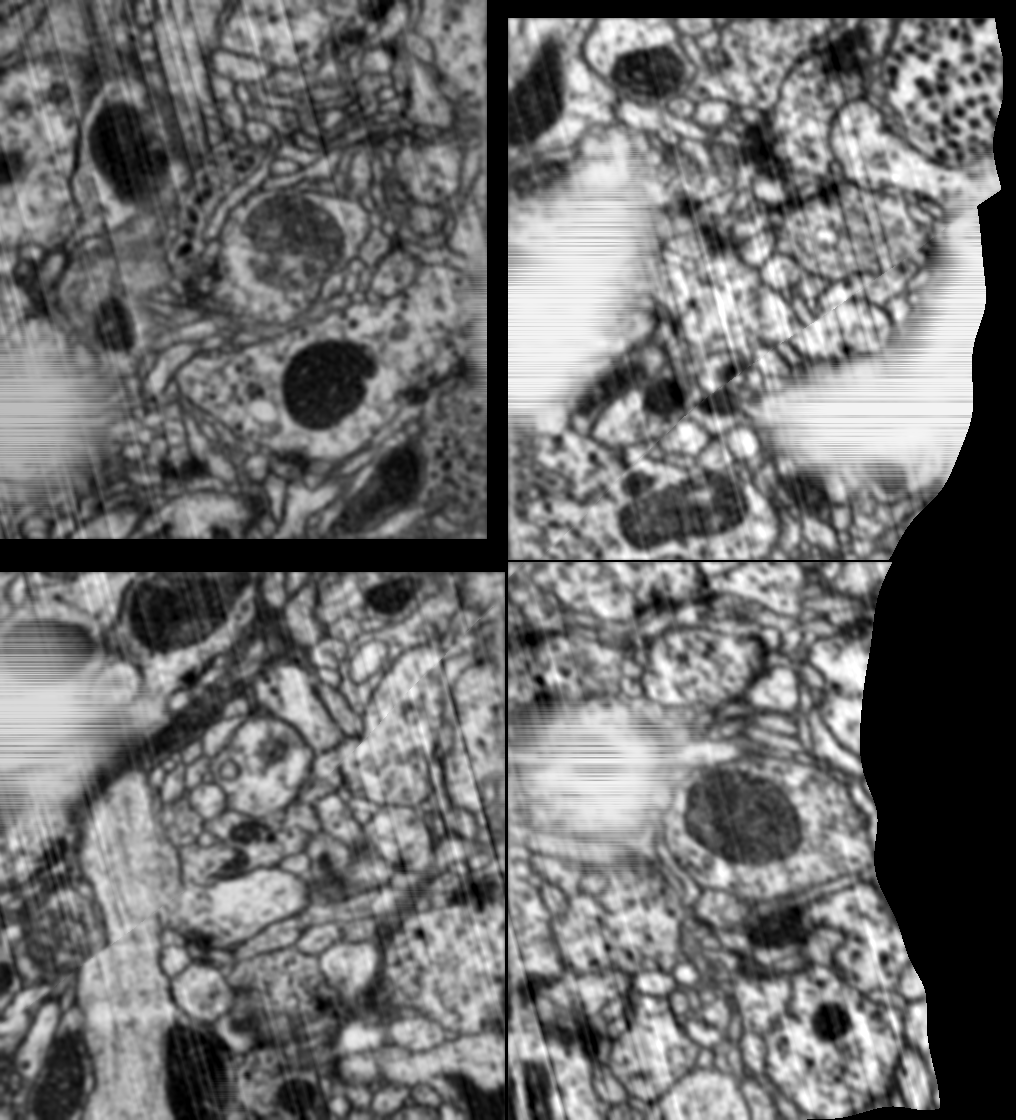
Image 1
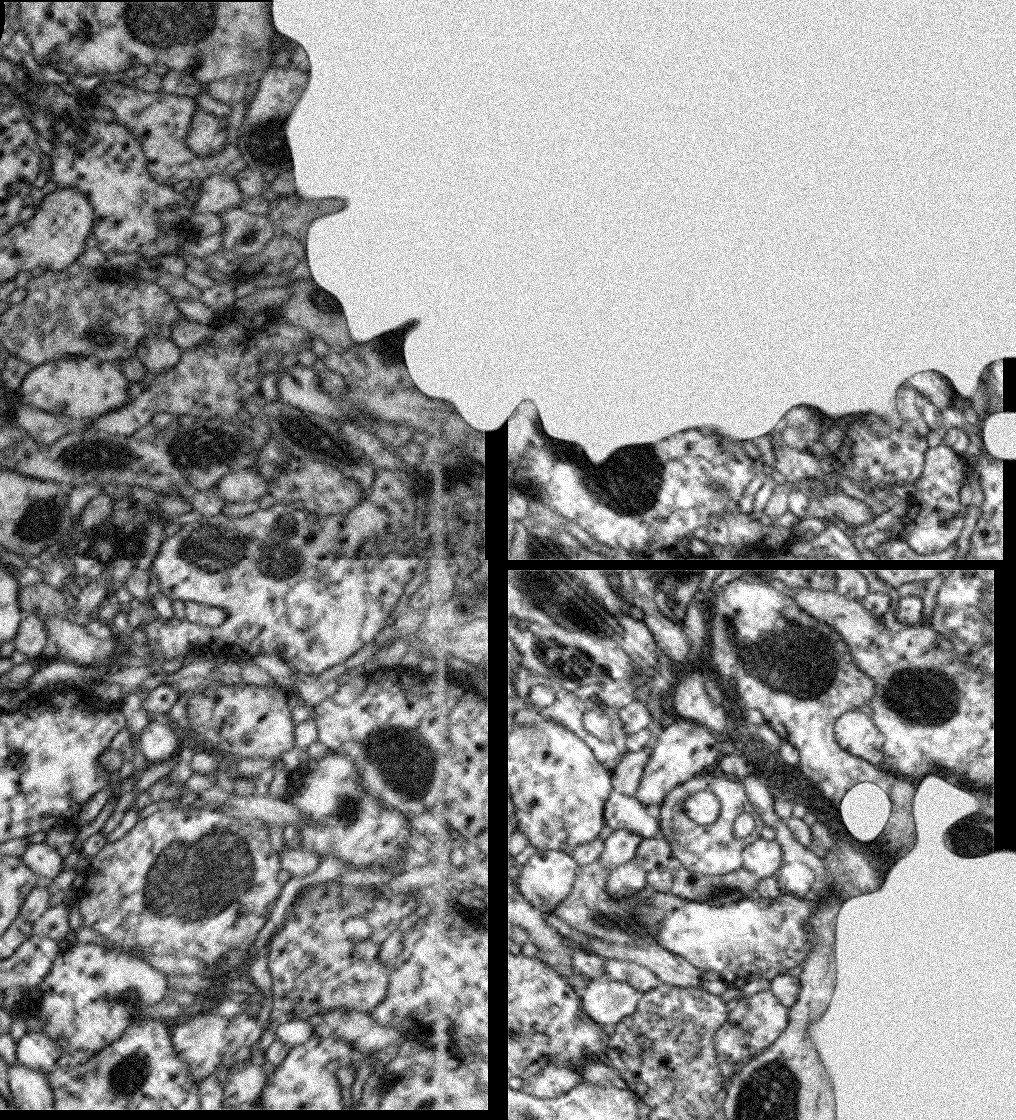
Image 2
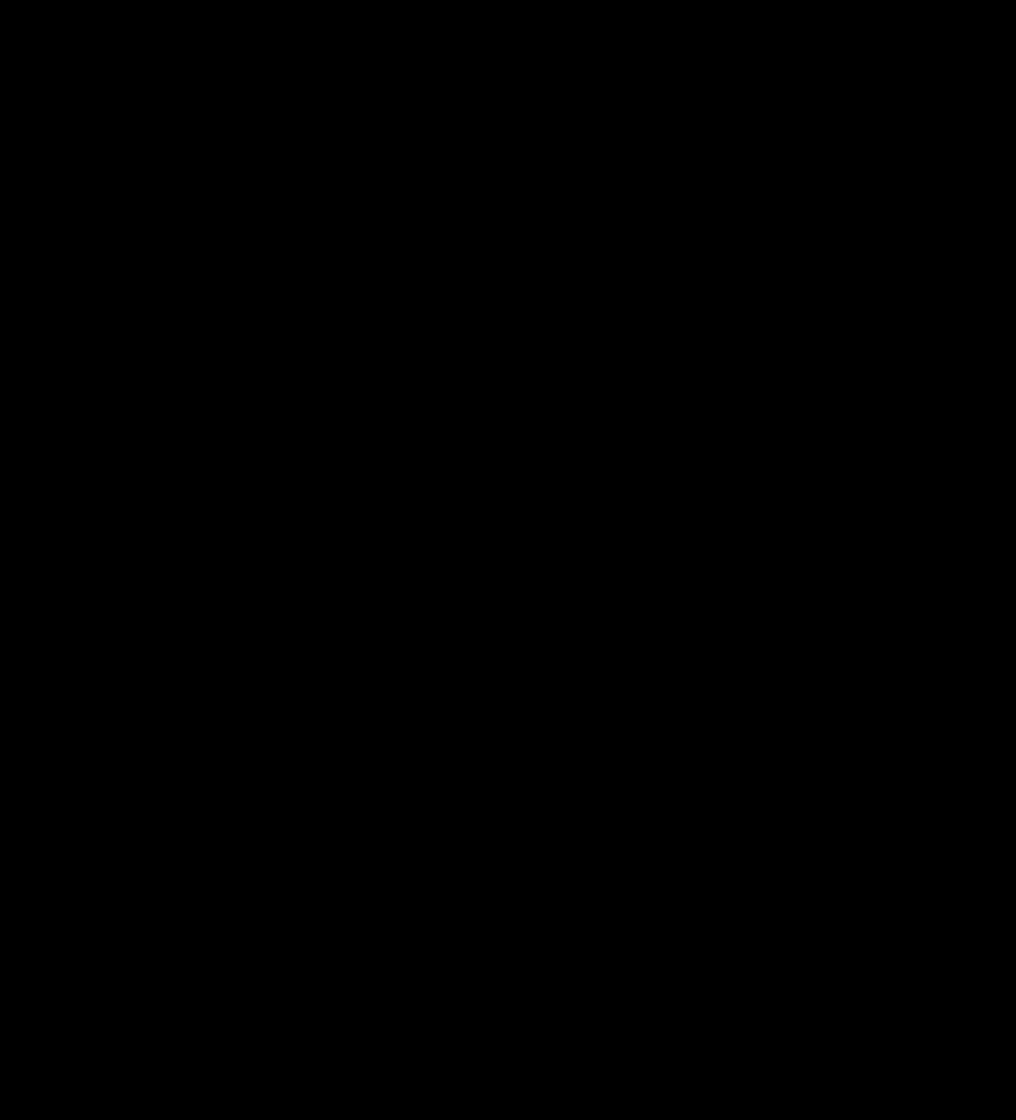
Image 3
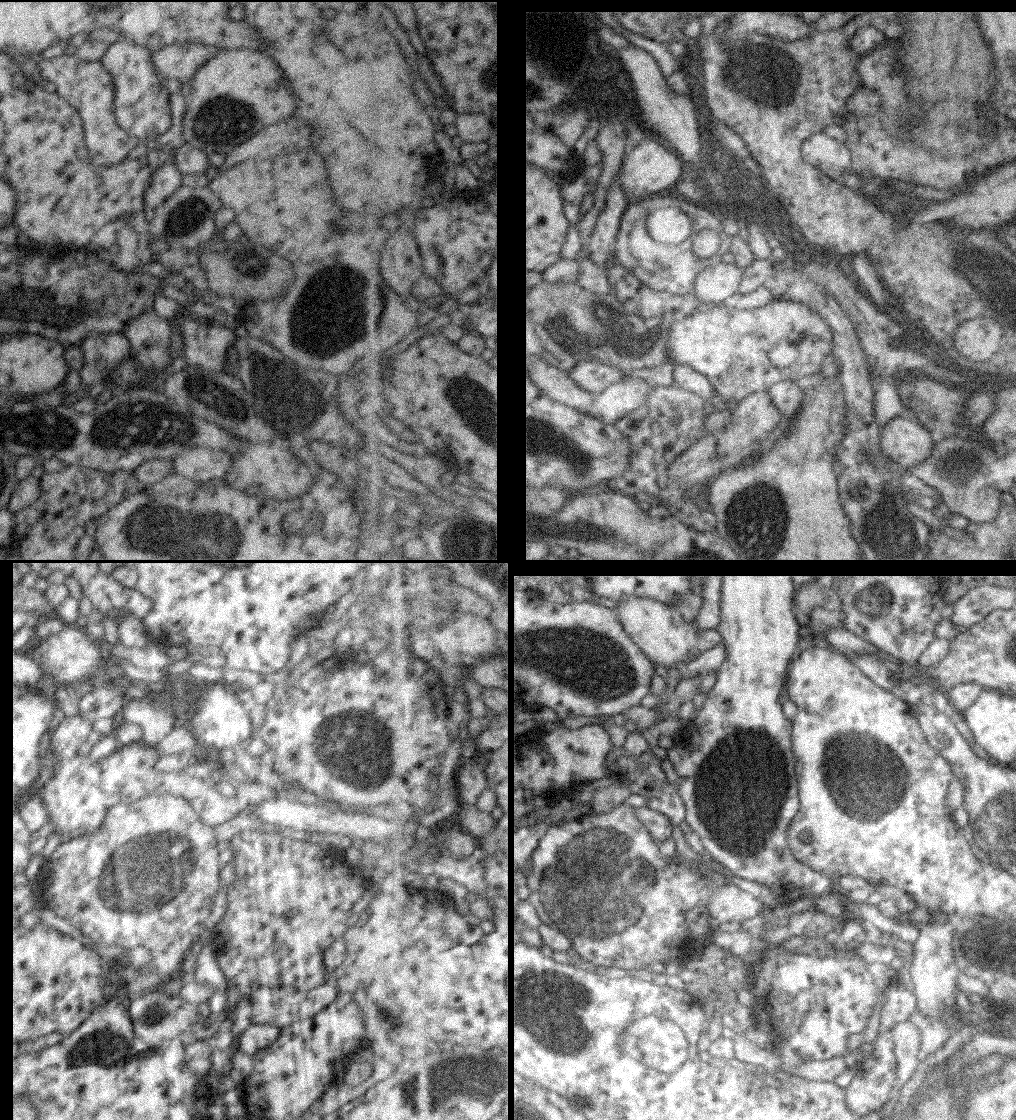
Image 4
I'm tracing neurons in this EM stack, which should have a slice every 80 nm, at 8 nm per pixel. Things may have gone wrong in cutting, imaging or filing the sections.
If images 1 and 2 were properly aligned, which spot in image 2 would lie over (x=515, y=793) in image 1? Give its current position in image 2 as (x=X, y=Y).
(x=429, y=835)

